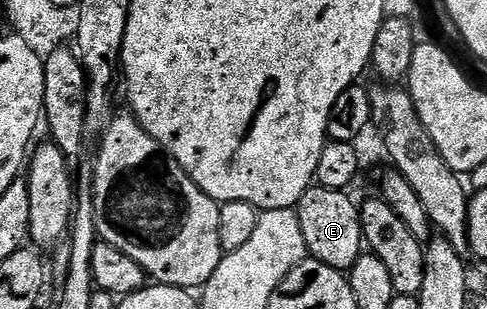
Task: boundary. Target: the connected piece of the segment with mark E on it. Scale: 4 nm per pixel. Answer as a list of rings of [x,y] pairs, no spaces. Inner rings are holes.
[[[314,184],[304,192],[296,207],[309,257],[343,272],[349,272],[364,252],[362,211],[350,196],[347,191]]]

